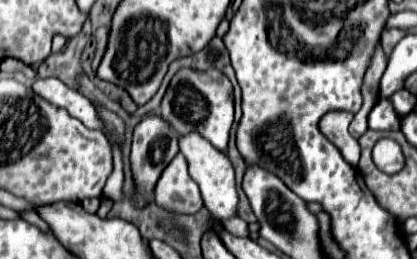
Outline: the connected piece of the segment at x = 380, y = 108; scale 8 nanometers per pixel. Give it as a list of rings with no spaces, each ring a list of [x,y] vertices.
[[[381,97],[369,113],[369,129],[391,131],[391,129],[399,129],[399,125],[401,125],[401,117],[395,113],[391,99]]]

